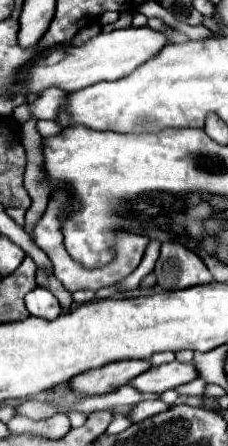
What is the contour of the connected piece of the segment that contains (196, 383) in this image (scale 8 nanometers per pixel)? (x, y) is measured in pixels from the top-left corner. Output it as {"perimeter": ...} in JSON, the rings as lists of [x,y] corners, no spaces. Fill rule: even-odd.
{"perimeter":[[[197,378],[188,384],[176,387],[175,390],[179,395],[204,395],[206,385],[207,382],[202,378]]]}

